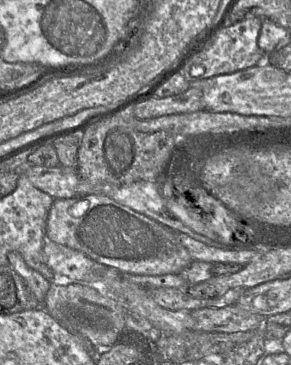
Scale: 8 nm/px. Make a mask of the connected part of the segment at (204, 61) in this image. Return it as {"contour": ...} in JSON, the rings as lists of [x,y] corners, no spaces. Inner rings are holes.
{"contour":[[[249,17],[225,26],[215,34],[211,42],[201,52],[187,61],[181,73],[189,82],[194,82],[262,64],[267,54],[258,46],[261,27],[262,18],[259,17]]]}

